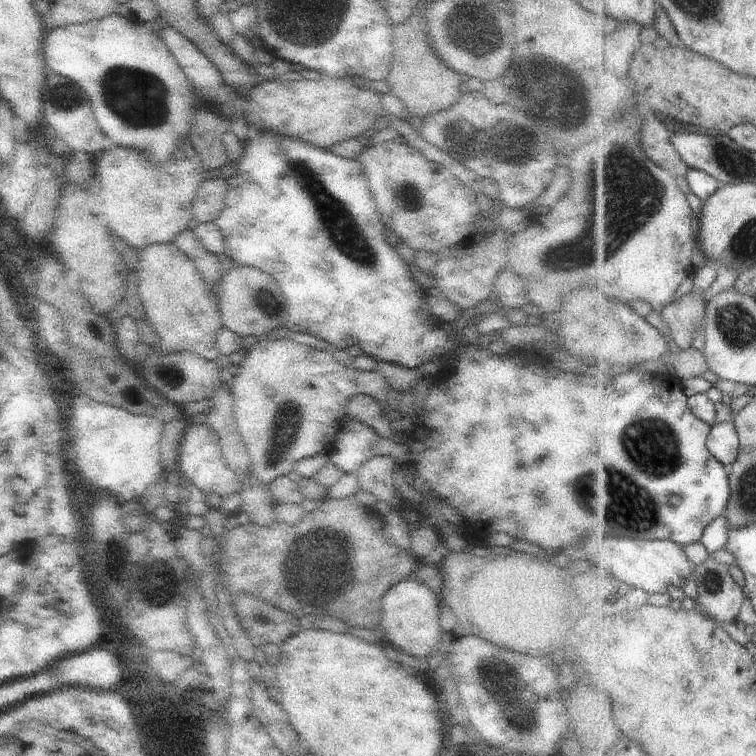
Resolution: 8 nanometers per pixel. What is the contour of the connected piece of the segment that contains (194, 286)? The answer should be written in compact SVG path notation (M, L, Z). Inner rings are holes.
M174 241L145 246L138 253L135 266L143 309L159 336L157 344L152 345L152 350L189 350L214 361L221 354L217 336L223 327L218 294L207 288L197 270L192 259Z

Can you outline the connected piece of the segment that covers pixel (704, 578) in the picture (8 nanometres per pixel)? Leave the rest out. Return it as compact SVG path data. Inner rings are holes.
M710 554L709 558L696 566L696 575L694 578L698 584L698 605L703 611L711 618L726 622L726 624L735 624L732 622L740 623L738 616L742 612L742 606L746 602L747 594L744 594L744 588L736 582L736 578L732 576L730 572L730 566L726 564L720 564L712 558Z

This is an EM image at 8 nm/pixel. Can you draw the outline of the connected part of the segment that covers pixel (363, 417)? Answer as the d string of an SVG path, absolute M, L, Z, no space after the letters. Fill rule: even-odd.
M355 394L346 405L345 418L368 424L380 437L395 440L393 426L380 420L381 407L378 400L366 394Z

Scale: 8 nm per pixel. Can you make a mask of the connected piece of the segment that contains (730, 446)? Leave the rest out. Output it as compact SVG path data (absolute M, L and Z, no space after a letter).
M734 420L718 423L709 438L710 451L717 460L732 466L737 463L742 452L740 432Z

